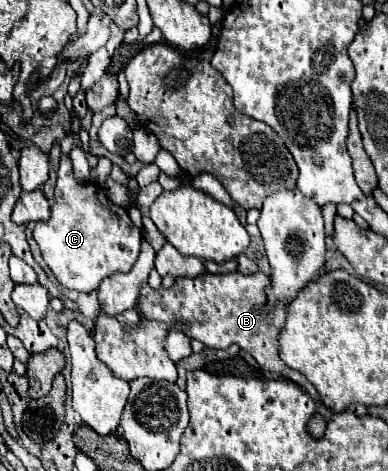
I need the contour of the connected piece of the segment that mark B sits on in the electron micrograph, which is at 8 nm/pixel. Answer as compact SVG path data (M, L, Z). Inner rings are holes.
M239 271L225 273L225 275L211 275L203 273L199 277L187 279L177 277L171 289L151 289L149 285L143 285L143 291L139 295L137 311L141 321L157 321L165 323L165 327L173 327L177 321L183 325L183 333L191 339L201 341L205 347L211 349L227 349L229 345L237 343L243 351L247 351L265 371L277 373L293 383L297 383L305 393L309 393L317 403L319 395L315 387L297 371L287 367L277 349L277 337L281 327L285 325L286 311L283 302L275 305L267 305L265 287L271 285L269 275L255 273L255 275L243 275Z

